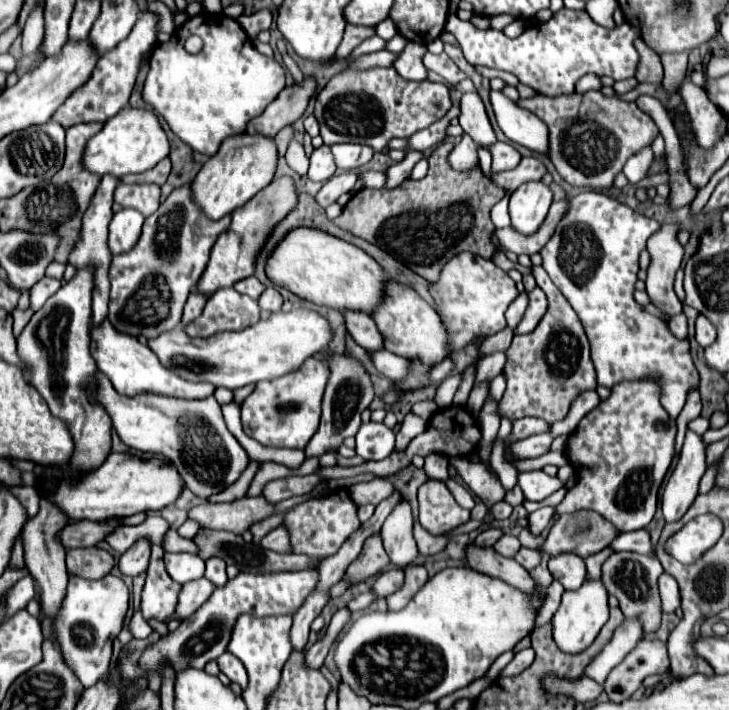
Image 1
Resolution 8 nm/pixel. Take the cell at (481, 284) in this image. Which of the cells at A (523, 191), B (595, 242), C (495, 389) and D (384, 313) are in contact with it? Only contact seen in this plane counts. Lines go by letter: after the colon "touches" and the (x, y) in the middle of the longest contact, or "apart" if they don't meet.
A: apart
B: apart
C: apart
D: touches (446, 329)

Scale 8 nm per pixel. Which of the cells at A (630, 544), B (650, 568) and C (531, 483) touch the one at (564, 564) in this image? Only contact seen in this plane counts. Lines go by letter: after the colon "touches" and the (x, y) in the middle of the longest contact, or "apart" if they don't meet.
A: apart
B: apart
C: apart

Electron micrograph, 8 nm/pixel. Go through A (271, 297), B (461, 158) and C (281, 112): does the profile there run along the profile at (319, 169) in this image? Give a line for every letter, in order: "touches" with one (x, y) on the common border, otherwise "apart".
A: apart
B: apart
C: apart

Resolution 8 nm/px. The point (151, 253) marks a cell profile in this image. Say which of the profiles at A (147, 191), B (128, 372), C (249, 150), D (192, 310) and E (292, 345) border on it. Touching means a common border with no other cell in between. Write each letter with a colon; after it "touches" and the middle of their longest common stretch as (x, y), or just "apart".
A: touches (154, 212)
B: touches (119, 331)
C: touches (201, 211)
D: touches (184, 305)
E: touches (164, 332)

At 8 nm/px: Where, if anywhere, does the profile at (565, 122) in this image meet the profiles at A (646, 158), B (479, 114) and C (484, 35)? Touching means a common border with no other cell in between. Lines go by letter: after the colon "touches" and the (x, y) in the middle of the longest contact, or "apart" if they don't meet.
A: touches (633, 154)
B: apart
C: touches (555, 96)

